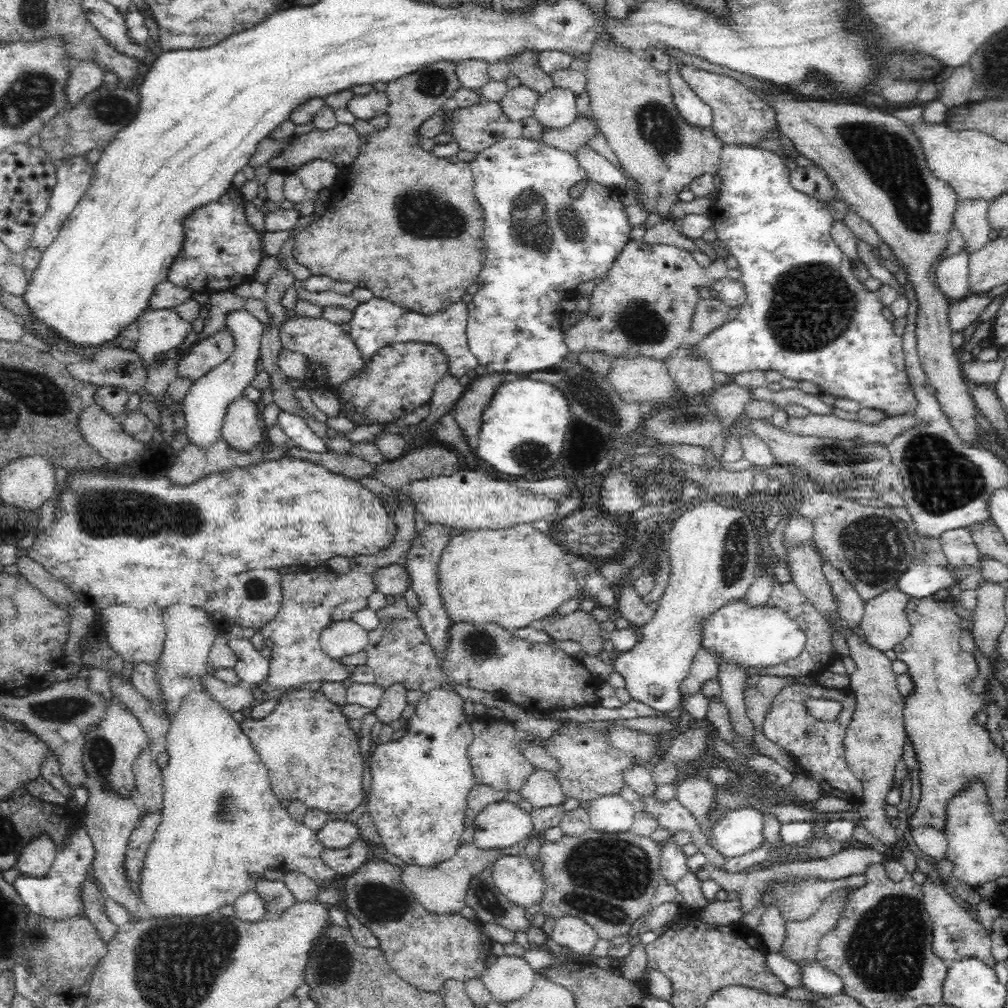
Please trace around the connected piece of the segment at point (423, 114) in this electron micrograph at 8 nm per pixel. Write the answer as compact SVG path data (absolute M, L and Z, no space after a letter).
M436 61L388 83L385 90L388 95L385 112L389 116L388 124L369 133L368 142L362 144L356 160L342 168L334 184L340 188L341 198L336 198L318 220L310 222L294 236L291 254L312 275L351 282L356 288L372 291L374 297L395 301L404 308L425 314L435 313L448 308L453 301L460 301L468 288L477 282L487 250L482 236L485 214L472 187L471 169L422 150L418 140L420 124L441 112L446 100L462 87L455 74L456 68L455 61Z

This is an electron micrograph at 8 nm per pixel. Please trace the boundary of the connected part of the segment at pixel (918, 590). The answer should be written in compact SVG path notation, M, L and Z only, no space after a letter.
M913 565L900 576L896 589L906 593L909 597L922 599L933 596L946 588L954 586L954 574L947 565Z

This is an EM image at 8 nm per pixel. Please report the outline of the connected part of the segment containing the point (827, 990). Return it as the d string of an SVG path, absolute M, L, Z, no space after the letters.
M797 963L801 967L803 980L802 987L816 994L823 994L826 997L843 994L842 980L828 969L814 963Z

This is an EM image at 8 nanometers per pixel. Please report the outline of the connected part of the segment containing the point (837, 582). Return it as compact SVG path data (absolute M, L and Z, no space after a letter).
M829 564L823 565L822 573L832 589L833 606L836 606L837 614L850 625L850 630L860 627L865 602L836 568Z

